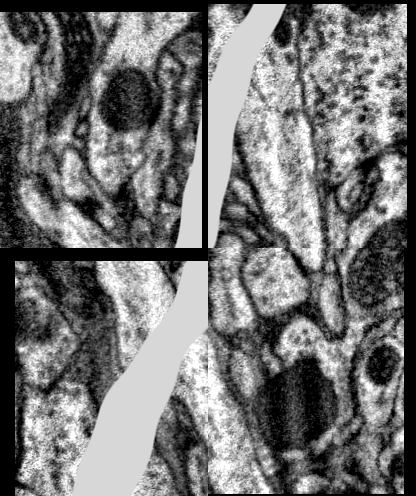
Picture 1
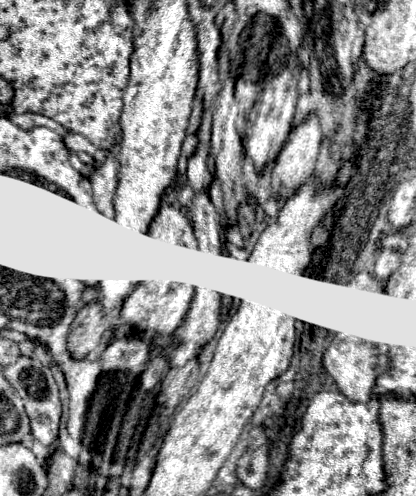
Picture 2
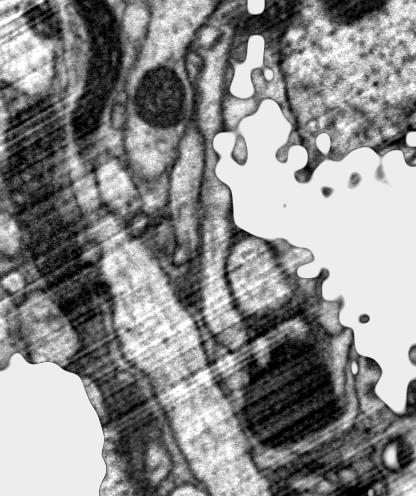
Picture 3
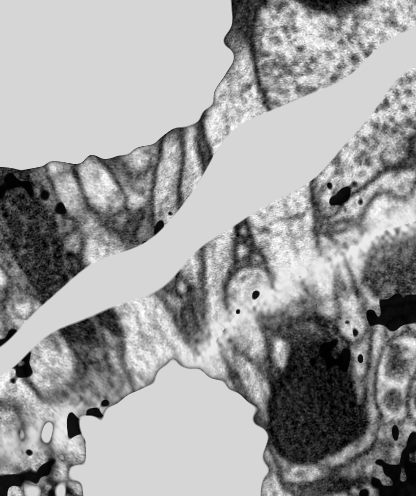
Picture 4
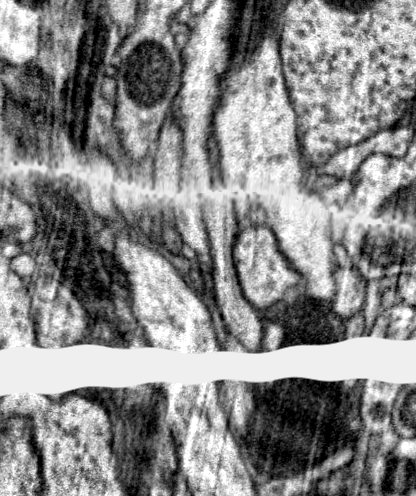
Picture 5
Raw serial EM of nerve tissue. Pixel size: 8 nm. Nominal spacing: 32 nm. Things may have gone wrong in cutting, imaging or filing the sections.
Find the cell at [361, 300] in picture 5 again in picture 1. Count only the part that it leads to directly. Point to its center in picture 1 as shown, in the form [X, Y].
[331, 305]

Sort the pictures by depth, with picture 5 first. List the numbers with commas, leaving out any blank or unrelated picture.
5, 4, 3, 2, 1

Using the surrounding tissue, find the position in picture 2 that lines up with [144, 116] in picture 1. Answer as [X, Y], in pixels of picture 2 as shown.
[241, 66]

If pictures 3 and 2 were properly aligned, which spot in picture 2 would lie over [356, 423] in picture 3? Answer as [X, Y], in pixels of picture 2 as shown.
[61, 448]

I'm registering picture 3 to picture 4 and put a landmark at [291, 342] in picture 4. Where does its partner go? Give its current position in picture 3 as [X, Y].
[275, 341]

